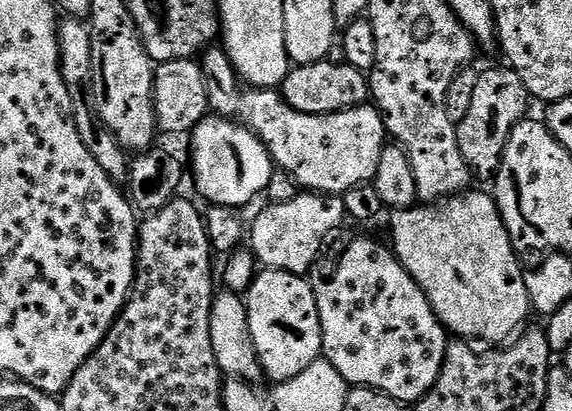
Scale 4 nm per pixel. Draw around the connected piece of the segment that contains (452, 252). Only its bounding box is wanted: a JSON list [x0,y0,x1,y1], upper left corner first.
[390,190,532,345]

